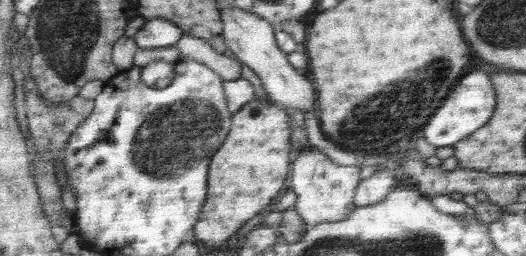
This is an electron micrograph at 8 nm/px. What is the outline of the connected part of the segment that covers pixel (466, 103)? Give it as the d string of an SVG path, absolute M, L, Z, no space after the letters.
M475 70L461 78L461 84L449 94L445 100L445 108L425 124L423 134L420 134L429 144L438 148L455 146L460 140L467 139L472 132L479 130L489 122L496 110L496 87L492 79L483 70Z

